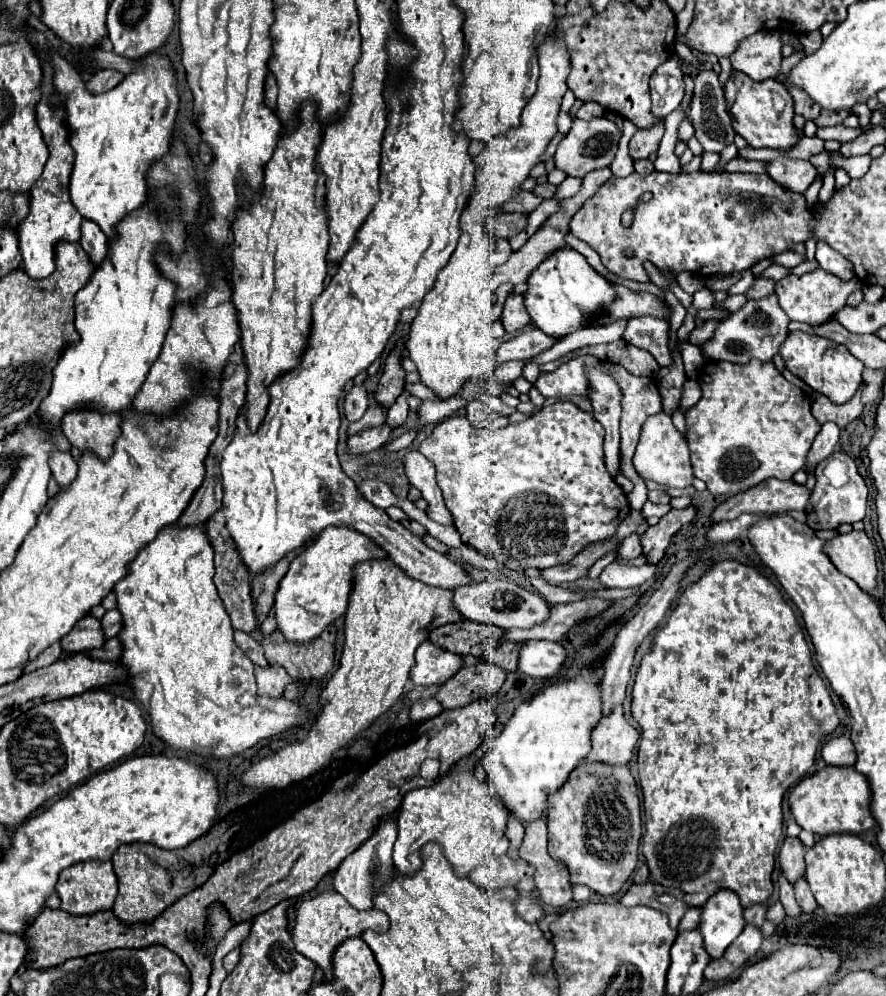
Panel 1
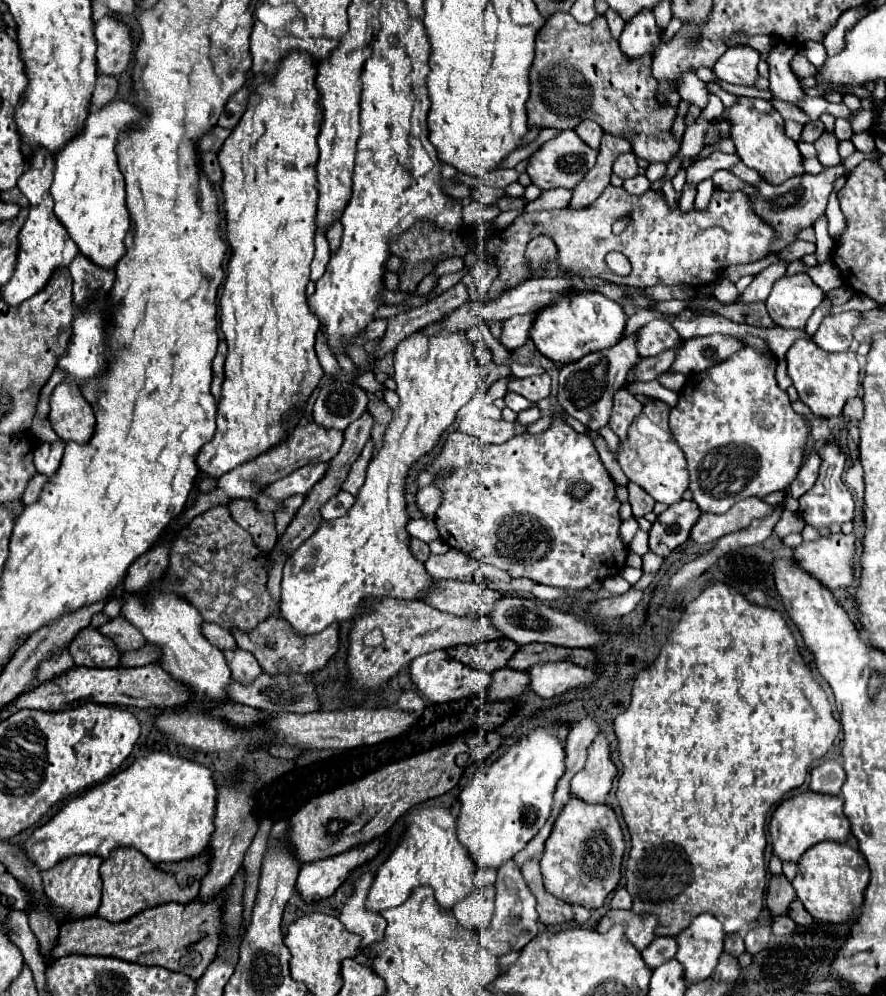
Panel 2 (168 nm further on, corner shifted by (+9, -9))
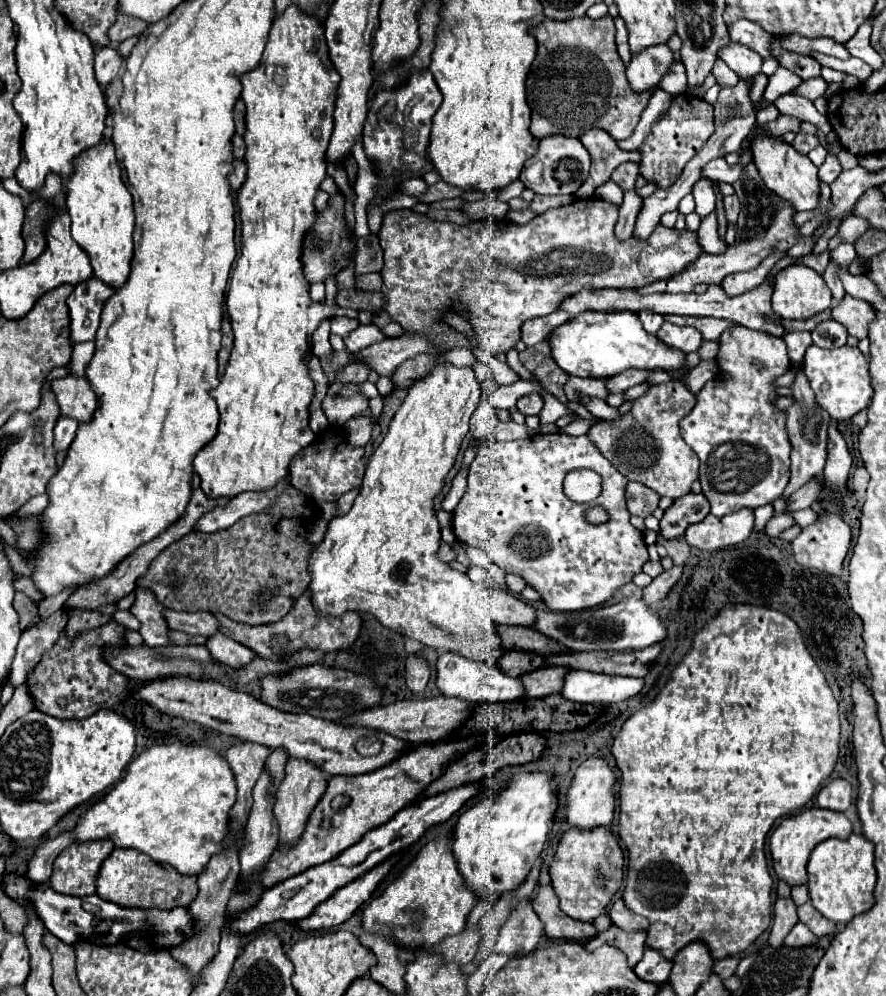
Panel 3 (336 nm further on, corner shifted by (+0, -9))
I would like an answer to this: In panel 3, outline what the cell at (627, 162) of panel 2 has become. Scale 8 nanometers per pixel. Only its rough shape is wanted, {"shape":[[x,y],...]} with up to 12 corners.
{"shape":[[622,163],[612,181],[622,191],[634,189],[638,163]]}

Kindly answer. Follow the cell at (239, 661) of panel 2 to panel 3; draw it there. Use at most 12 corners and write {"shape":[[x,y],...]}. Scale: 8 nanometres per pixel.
{"shape":[[222,633],[206,641],[214,661],[244,667],[254,657],[248,647]]}

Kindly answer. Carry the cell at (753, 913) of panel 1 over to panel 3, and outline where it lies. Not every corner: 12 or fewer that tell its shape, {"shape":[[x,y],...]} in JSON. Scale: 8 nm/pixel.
{"shape":[[740,957],[714,961],[712,973],[720,979],[734,975]]}

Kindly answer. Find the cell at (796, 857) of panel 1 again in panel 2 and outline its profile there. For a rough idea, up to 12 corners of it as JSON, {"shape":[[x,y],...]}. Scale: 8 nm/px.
{"shape":[[773,875],[767,889],[767,905],[773,915],[787,913],[795,899],[791,881]]}

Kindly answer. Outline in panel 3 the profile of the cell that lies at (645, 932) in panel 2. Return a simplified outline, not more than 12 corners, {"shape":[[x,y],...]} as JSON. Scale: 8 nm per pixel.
{"shape":[[610,927],[586,943],[596,951],[604,943],[620,949],[634,967],[644,953],[646,933]]}

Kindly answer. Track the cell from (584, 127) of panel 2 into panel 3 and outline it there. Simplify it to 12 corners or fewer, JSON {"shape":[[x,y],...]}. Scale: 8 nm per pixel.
{"shape":[[602,129],[580,135],[592,157],[590,177],[574,193],[578,199],[610,181],[612,171],[640,153],[618,149]]}

